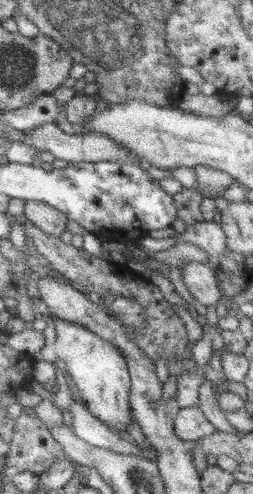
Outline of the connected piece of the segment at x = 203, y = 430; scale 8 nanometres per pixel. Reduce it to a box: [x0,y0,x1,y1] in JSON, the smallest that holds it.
[174,406,219,443]

